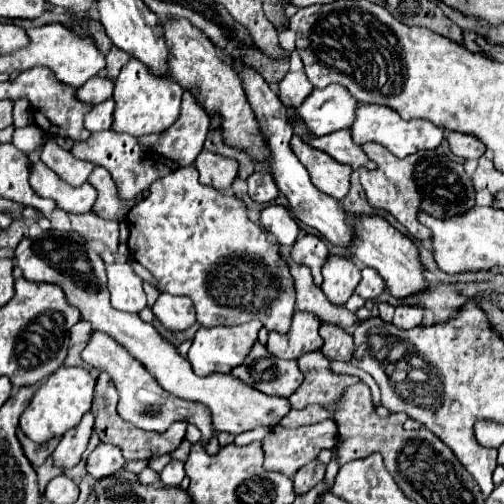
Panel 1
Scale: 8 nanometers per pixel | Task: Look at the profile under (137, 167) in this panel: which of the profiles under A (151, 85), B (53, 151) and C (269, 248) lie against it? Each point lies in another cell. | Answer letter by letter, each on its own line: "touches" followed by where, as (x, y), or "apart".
A: touches (124, 133)
B: touches (82, 159)
C: touches (159, 178)

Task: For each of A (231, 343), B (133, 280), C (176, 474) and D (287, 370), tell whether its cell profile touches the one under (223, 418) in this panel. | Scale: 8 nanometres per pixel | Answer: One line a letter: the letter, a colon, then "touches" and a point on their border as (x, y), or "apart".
A: touches (203, 375)
B: touches (110, 297)
C: apart
D: touches (256, 388)

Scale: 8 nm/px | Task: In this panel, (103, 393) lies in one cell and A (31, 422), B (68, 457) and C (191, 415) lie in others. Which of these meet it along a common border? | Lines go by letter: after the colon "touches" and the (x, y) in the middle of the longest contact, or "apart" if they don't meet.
A: touches (93, 394)
B: touches (94, 419)
C: touches (131, 422)

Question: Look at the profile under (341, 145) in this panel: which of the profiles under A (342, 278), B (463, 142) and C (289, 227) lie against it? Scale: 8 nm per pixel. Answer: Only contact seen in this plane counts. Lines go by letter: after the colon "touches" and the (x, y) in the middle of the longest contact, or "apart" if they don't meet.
A: apart
B: apart
C: apart

